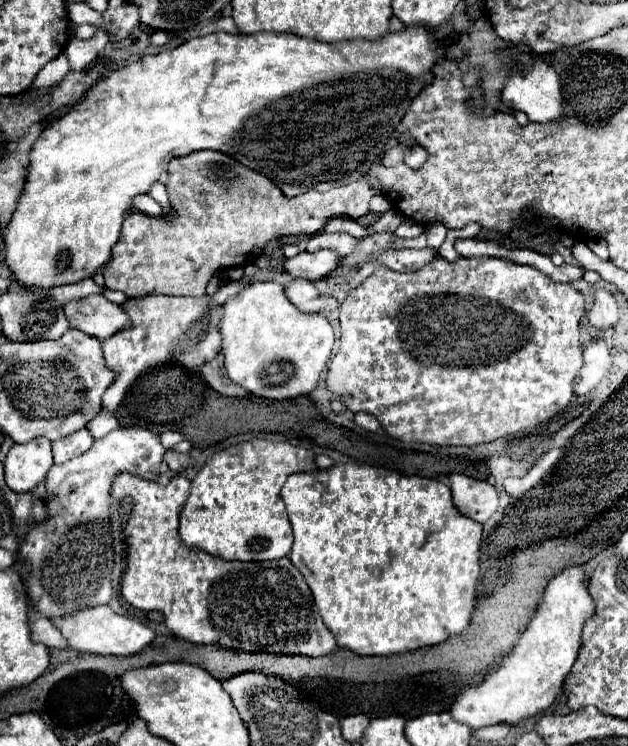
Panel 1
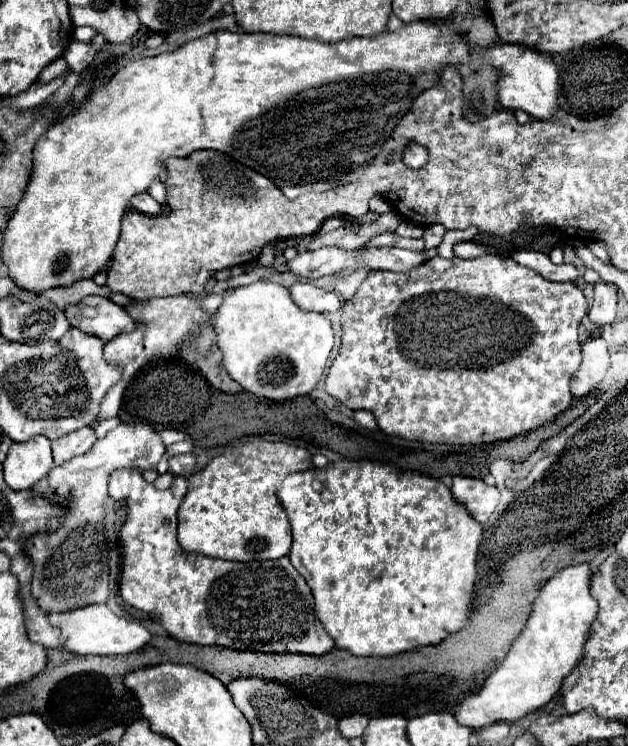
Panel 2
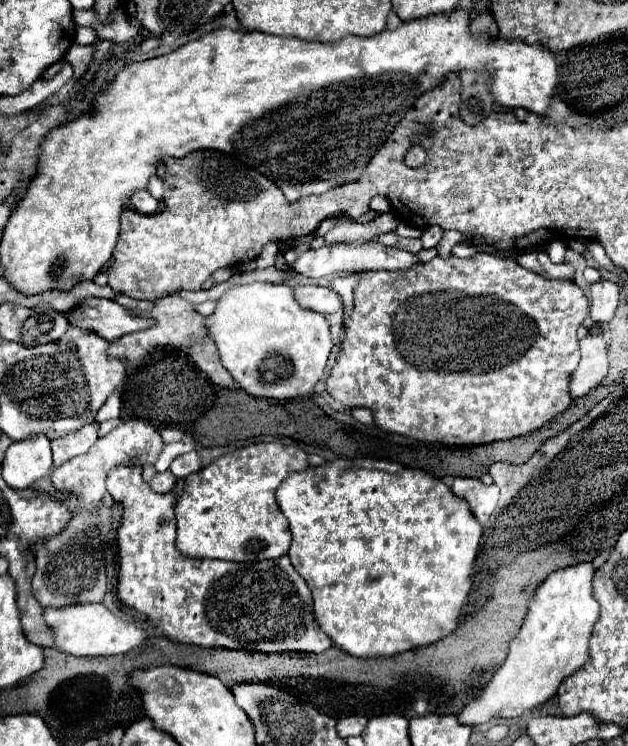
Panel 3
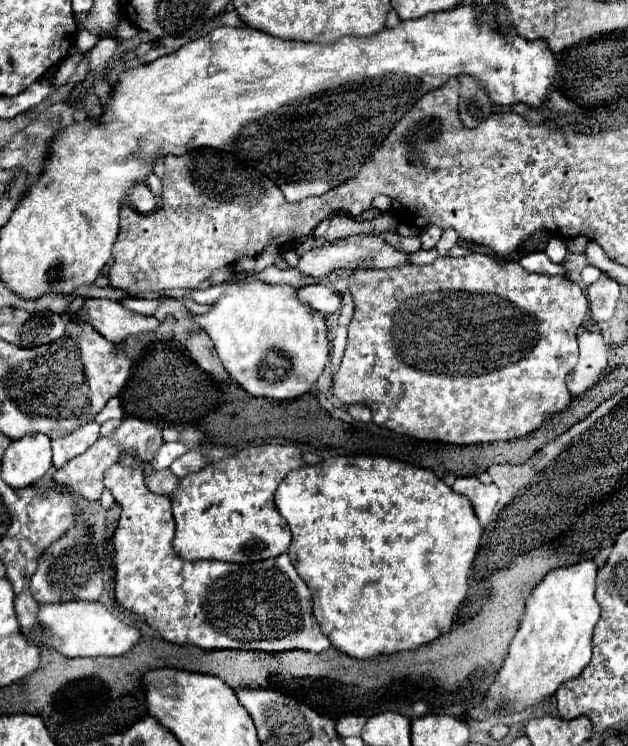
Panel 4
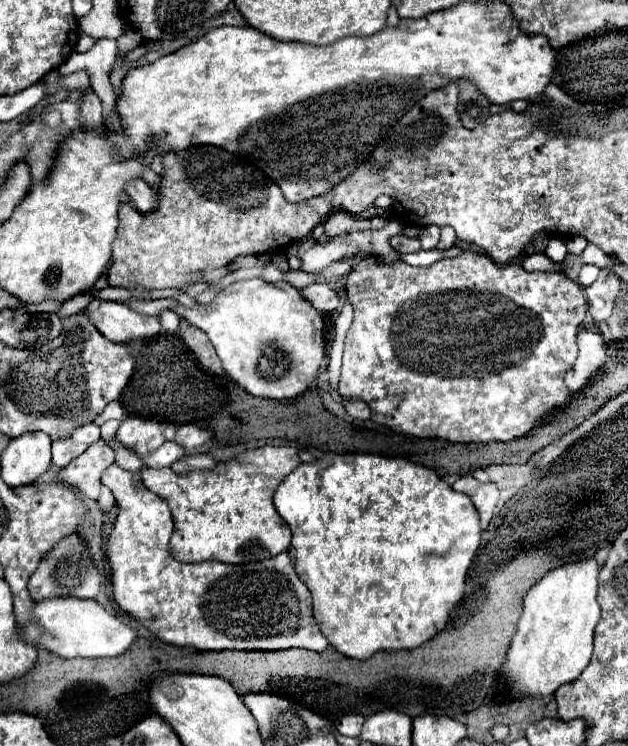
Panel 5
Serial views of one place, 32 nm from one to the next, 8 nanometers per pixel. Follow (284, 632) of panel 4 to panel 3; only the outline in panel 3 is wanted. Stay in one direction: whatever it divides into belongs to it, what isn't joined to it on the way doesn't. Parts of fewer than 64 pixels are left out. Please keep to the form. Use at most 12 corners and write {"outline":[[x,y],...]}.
{"outline":[[108,474],[118,598],[170,640],[320,654],[288,556],[188,558],[174,490]]}

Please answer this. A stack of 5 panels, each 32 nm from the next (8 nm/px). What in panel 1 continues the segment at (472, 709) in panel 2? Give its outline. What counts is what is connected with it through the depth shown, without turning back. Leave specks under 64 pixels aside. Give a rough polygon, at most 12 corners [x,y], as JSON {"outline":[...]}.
{"outline":[[584,566],[544,590],[518,644],[450,708],[470,728],[548,710],[594,602]]}

